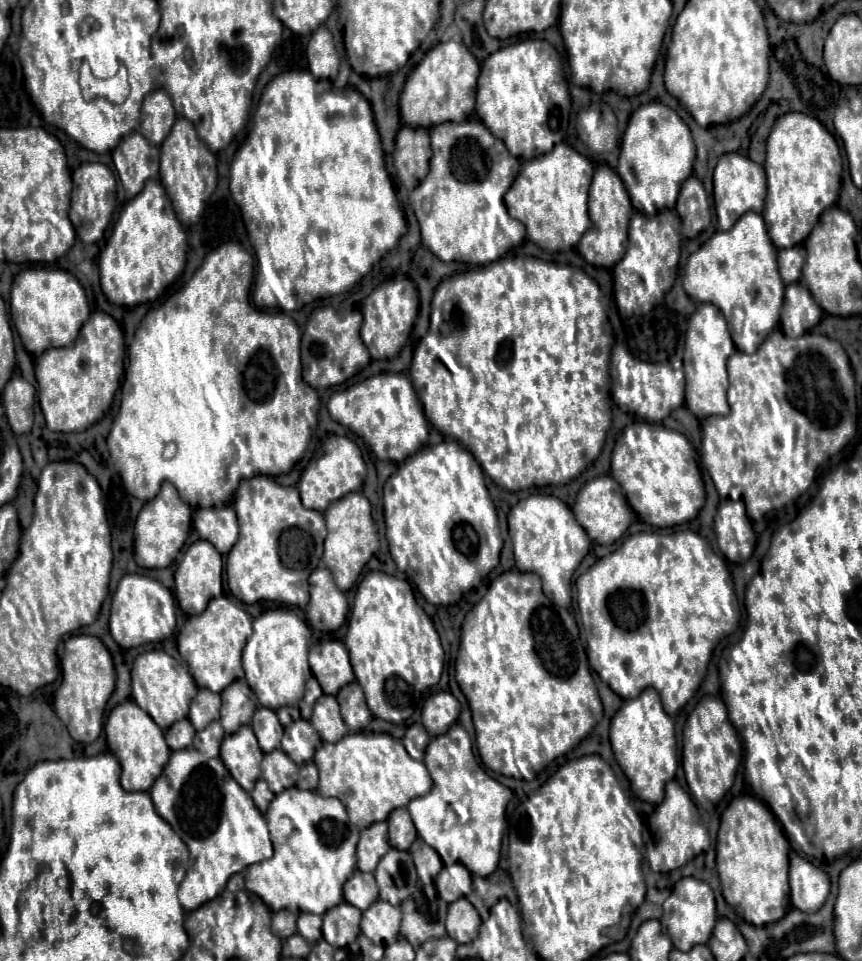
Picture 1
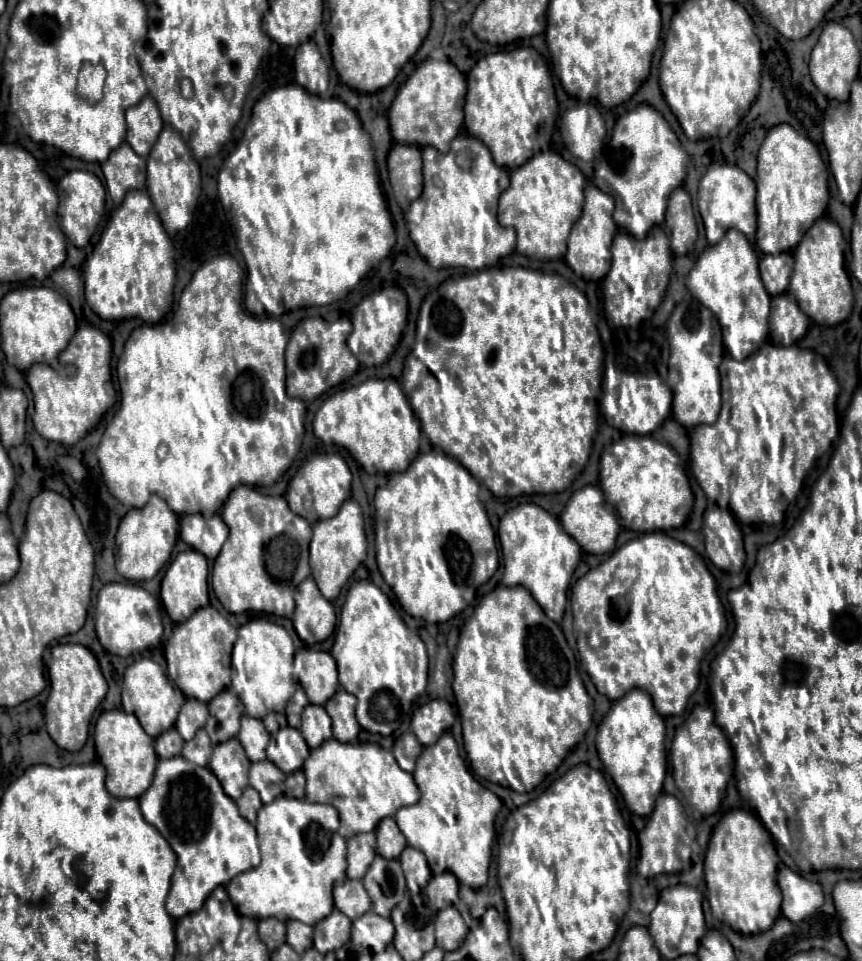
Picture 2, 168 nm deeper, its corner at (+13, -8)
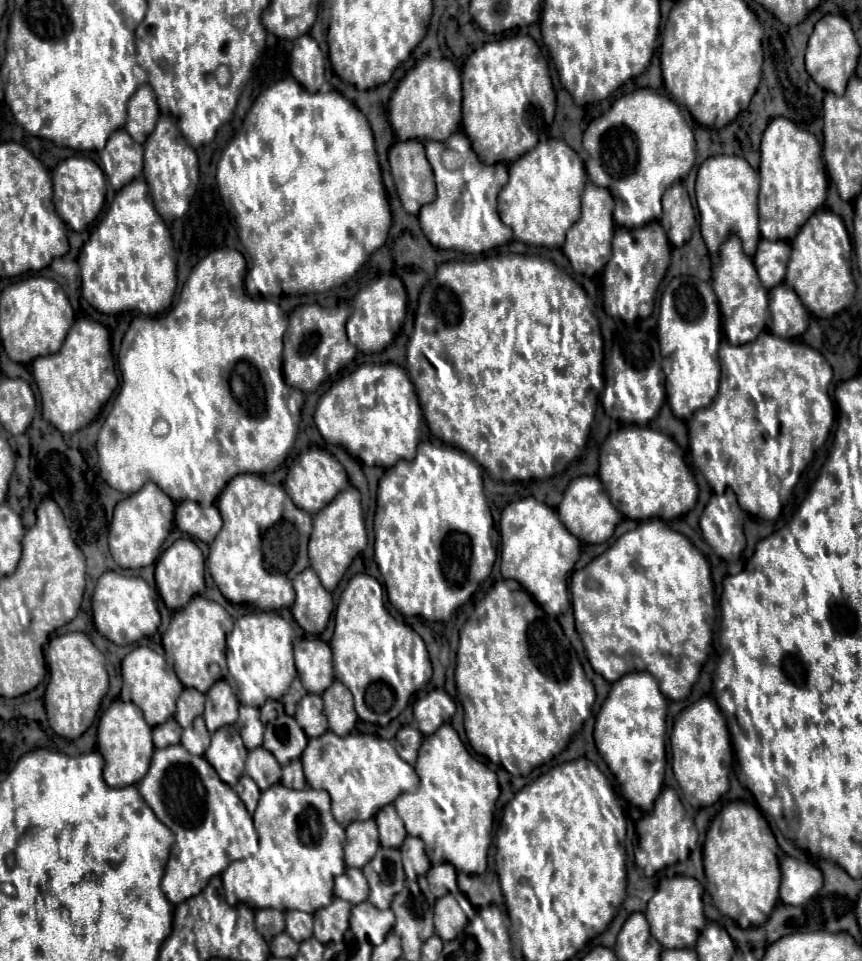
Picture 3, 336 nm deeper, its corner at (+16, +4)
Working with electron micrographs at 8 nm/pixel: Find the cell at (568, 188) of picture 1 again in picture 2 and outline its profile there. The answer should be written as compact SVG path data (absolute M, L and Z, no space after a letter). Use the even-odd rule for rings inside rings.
M553 151L539 153L511 171L511 185L501 193L497 219L503 227L515 229L517 253L533 259L561 259L567 251L571 225L583 209L583 189L583 173Z

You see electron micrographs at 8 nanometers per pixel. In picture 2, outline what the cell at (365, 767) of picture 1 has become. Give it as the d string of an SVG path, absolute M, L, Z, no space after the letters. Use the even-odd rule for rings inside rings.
M325 741L319 749L311 749L303 765L307 777L307 801L327 803L339 811L339 835L349 839L357 833L375 831L383 817L391 817L405 805L419 801L419 789L413 775L403 771L393 753L377 743L341 743Z

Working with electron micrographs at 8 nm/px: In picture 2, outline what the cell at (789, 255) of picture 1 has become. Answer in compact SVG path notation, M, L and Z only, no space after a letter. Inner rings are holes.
M779 253L779 255L763 255L759 261L761 279L769 295L781 295L789 289L791 279L791 265L793 255L791 253Z

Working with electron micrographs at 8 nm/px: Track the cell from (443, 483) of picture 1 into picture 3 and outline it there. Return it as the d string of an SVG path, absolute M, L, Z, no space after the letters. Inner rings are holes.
M430 441L418 445L418 453L412 461L398 461L380 479L374 533L374 559L384 579L388 601L404 617L448 621L490 575L497 557L499 531L488 505L484 505L480 467L464 451Z

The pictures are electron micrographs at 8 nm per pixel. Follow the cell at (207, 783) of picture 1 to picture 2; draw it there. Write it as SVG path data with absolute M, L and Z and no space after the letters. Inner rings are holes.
M177 755L177 757L171 757L171 759L159 759L159 763L157 763L157 769L155 769L155 779L153 779L151 787L149 787L149 789L147 789L147 791L145 791L143 795L141 795L141 799L139 799L139 805L141 805L141 813L143 813L143 817L145 817L145 819L147 819L147 821L149 821L149 823L151 823L151 825L153 825L153 827L155 827L155 829L157 829L157 831L159 831L159 833L161 833L161 835L163 835L163 837L167 839L167 841L169 841L169 845L171 845L171 847L173 847L173 851L177 853L177 861L179 861L179 863L177 863L177 867L175 867L175 873L173 873L173 879L171 879L171 891L169 891L169 895L167 895L167 913L169 913L171 917L175 917L175 919L177 919L177 917L185 917L187 913L199 911L199 909L203 907L205 899L209 897L209 893L211 893L211 891L213 891L213 889L215 889L217 885L227 885L228 883L228 885L226 886L227 890L227 887L229 887L229 881L231 881L231 879L233 879L235 875L239 875L239 873L243 873L243 871L247 871L247 869L255 869L255 867L259 867L259 865L261 865L261 849L259 849L259 839L257 839L257 829L255 829L255 823L249 823L247 819L243 819L243 817L239 815L239 811L237 811L237 805L235 805L235 801L231 801L231 799L229 799L229 797L227 797L227 795L223 793L223 787L221 787L221 783L217 781L217 777L215 777L215 775L211 773L211 769L209 769L209 767L199 767L199 765L195 765L195 763L187 761L187 759L183 759L181 755Z

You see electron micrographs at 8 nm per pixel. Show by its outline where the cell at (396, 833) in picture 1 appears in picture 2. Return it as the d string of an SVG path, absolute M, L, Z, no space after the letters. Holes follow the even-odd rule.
M385 817L377 825L377 853L385 859L397 859L405 847L407 847L407 841L399 831L395 819Z

